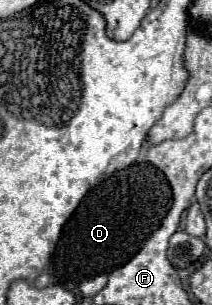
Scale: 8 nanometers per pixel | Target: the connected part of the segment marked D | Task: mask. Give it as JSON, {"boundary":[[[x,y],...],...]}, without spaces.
{"boundary":[[[135,163],[113,173],[113,177],[89,191],[63,227],[63,235],[53,257],[57,273],[53,275],[53,283],[63,285],[65,289],[71,289],[71,285],[79,287],[81,281],[101,273],[111,273],[131,261],[147,237],[161,225],[171,201],[173,195],[165,175],[149,163]]]}

